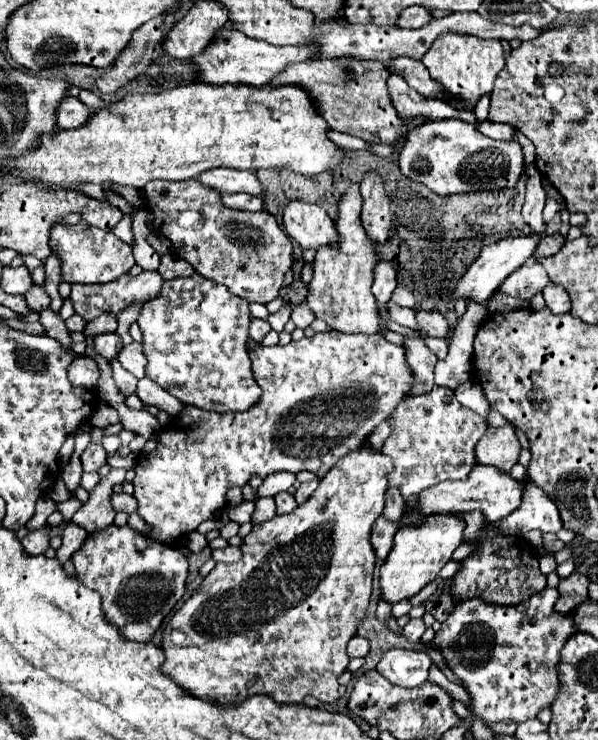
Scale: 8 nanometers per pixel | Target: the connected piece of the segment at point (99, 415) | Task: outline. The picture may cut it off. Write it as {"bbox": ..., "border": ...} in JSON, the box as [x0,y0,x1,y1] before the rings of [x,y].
{"bbox":[91,405,119,429],"border":[[[99,405],[91,417],[91,425],[93,427],[99,427],[99,429],[105,429],[109,425],[115,425],[119,421],[117,417],[117,411],[111,409],[109,405]]]}

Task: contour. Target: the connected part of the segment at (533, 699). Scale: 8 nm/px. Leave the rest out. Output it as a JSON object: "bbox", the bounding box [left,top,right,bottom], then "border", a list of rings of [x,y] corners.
{"bbox":[435,587,577,723],"border":[[[547,587],[541,593],[533,595],[529,601],[523,601],[513,607],[485,605],[485,601],[481,599],[461,601],[455,605],[447,621],[443,621],[441,631],[437,631],[435,643],[441,647],[441,653],[445,655],[453,673],[467,687],[471,695],[473,715],[479,717],[483,723],[495,723],[501,719],[513,719],[517,723],[523,723],[527,719],[537,717],[543,707],[551,707],[553,699],[557,697],[559,651],[563,649],[565,641],[577,633],[569,615],[559,615],[553,611],[557,597],[557,589]]]}

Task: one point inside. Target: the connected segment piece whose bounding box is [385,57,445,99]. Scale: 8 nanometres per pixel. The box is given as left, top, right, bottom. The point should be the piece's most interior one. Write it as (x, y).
(413, 71)

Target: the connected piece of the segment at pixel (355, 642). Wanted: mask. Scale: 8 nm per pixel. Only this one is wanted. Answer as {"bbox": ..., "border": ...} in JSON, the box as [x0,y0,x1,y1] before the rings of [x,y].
{"bbox":[347,635,369,659],"border":[[[355,635],[347,645],[347,655],[353,659],[353,657],[365,657],[367,653],[369,653],[369,641]]]}

